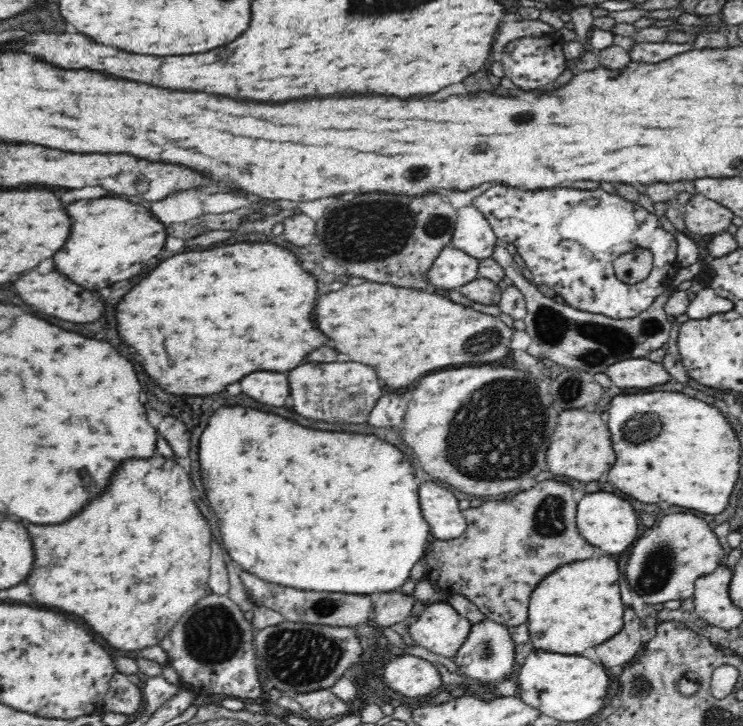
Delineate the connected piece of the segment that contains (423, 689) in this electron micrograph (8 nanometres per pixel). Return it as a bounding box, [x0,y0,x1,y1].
[382,656,444,697]

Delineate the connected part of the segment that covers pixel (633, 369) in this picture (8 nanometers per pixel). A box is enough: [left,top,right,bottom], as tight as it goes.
[605,358,673,388]

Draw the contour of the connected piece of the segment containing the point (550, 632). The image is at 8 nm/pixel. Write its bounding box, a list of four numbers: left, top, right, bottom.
[527,554,626,655]

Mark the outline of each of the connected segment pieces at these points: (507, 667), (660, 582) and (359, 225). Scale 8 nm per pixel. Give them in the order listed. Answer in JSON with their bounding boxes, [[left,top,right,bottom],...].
[[454,619,518,699],[626,514,726,605],[316,194,457,290]]

